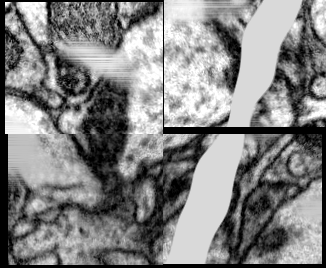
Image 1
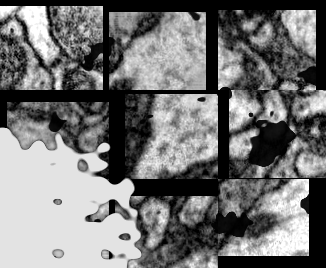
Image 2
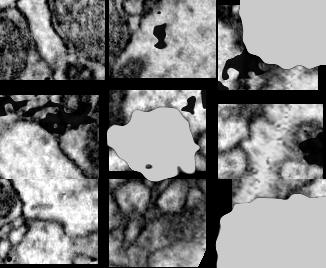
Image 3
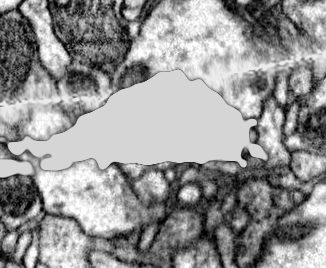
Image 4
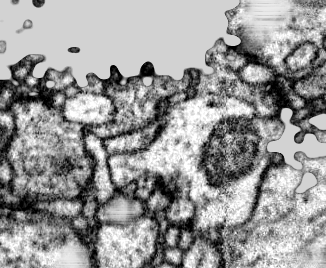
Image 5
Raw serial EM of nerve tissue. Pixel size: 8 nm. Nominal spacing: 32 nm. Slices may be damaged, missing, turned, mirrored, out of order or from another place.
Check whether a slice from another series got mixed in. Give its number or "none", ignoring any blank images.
5

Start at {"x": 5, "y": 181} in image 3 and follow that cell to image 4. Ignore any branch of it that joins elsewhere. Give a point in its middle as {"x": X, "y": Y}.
{"x": 5, "y": 188}

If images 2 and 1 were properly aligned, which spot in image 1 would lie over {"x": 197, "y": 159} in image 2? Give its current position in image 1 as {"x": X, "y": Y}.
{"x": 166, "y": 146}

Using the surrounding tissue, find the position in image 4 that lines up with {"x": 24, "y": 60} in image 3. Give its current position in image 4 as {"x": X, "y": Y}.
{"x": 25, "y": 66}

